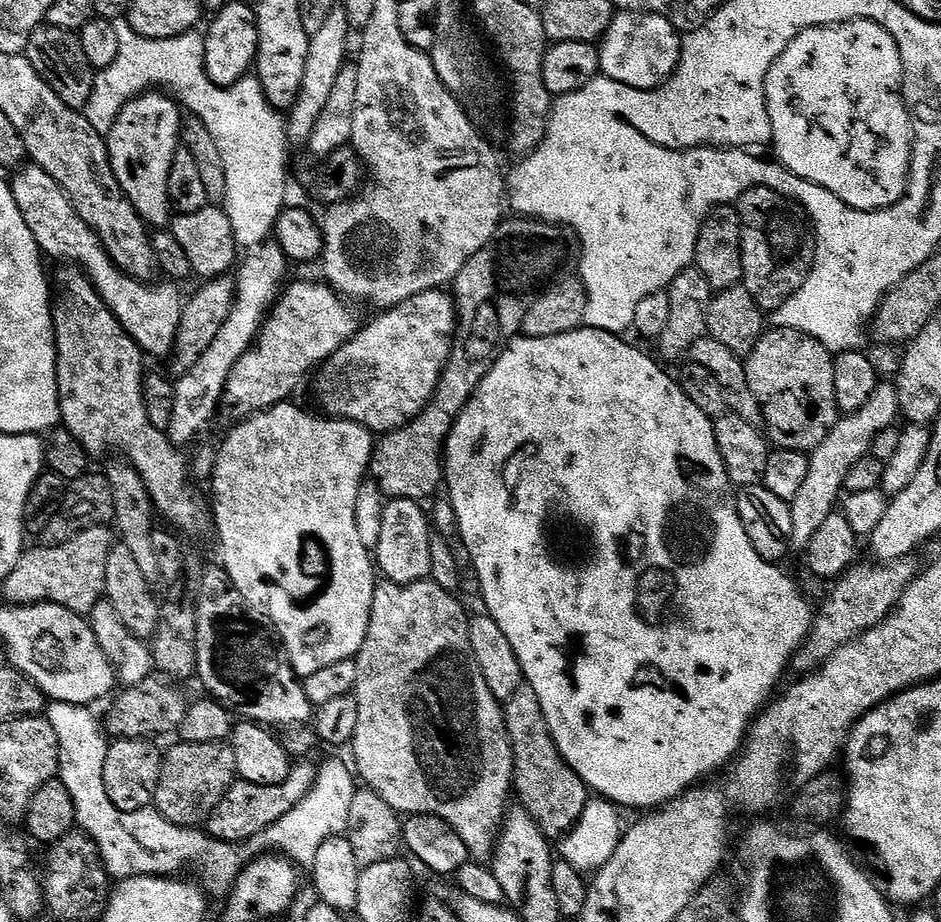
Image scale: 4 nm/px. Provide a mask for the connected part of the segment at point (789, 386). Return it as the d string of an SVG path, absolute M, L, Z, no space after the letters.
M773 327L746 357L744 369L754 398L765 408L802 408L802 392L818 392L818 370L834 368L833 353L798 330Z

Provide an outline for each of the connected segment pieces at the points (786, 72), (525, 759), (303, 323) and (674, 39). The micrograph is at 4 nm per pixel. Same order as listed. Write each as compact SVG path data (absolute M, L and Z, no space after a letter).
M848 24L848 28L808 29L799 38L794 38L783 53L774 61L768 80L768 97L771 100L772 115L770 124L779 140L780 155L787 161L789 168L796 168L800 176L812 176L812 180L820 180L820 184L828 184L832 192L840 192L848 204L857 204L863 212L878 212L882 208L890 208L904 199L908 191L908 177L913 171L912 155L912 119L908 117L908 107L904 105L904 87L902 86L902 60L896 60L896 48L892 48L892 40L873 25Z
M527 682L503 705L508 740L512 743L514 761L514 788L520 792L519 803L536 820L536 825L549 838L563 838L580 821L590 799L590 789L584 779L562 758L556 739L538 702L538 694Z
M324 282L296 284L292 289L290 288L279 297L274 311L261 327L256 343L241 355L232 367L232 373L228 375L228 384L224 388L222 404L225 409L228 407L229 414L236 416L235 418L247 418L266 408L273 408L275 404L285 403L291 397L288 395L307 378L308 371L310 371L310 376L313 370L319 369L324 361L329 360L358 331L355 314L343 304L345 301L335 288Z
M617 11L598 44L601 73L610 77L613 85L660 87L680 66L682 36L672 24L675 23L659 12Z

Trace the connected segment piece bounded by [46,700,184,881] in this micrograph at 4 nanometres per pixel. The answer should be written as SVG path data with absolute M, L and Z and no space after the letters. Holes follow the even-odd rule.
M51 701L46 708L46 719L58 734L60 743L60 770L58 779L70 790L70 798L74 798L76 807L76 823L81 829L96 828L96 832L108 832L108 836L116 836L116 840L104 840L104 844L124 844L124 852L120 848L112 848L108 852L108 861L104 863L109 877L117 881L127 880L129 876L166 876L175 877L183 873L180 864L164 864L164 860L152 860L152 856L144 856L140 848L136 848L136 840L132 836L120 836L120 816L112 812L114 802L108 804L110 794L104 796L107 788L100 788L100 760L106 751L106 736L102 724L96 721L91 707L82 704L67 704L66 702ZM132 848L132 852L128 852Z

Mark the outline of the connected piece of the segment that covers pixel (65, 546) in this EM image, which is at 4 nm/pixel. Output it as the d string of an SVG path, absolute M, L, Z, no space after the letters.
M107 527L88 528L63 542L47 542L41 548L29 547L2 582L4 600L9 604L57 604L71 612L91 613L105 591L104 573L112 536Z

